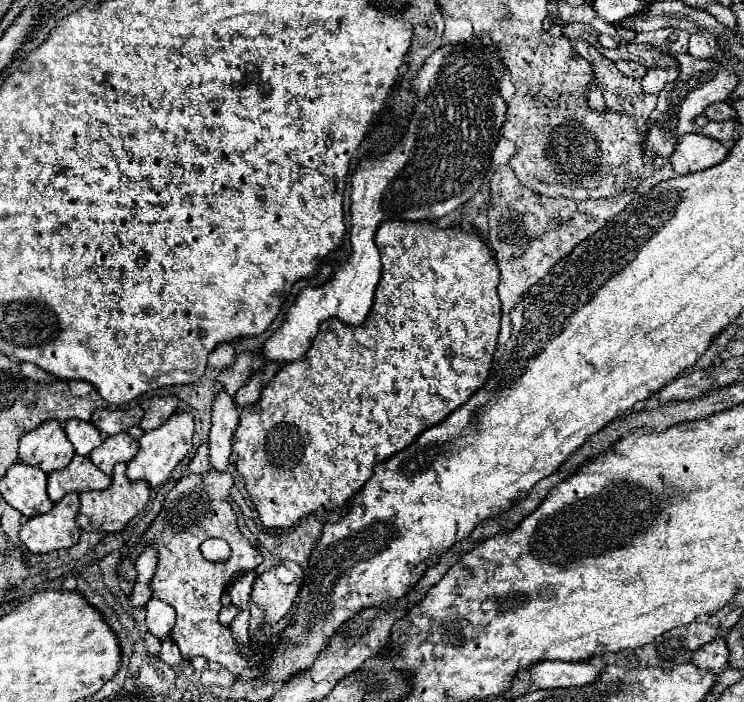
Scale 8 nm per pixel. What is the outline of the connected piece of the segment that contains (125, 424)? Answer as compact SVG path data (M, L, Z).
M140 405L128 407L128 409L98 409L92 415L92 423L106 435L116 435L138 425L142 415L144 411Z

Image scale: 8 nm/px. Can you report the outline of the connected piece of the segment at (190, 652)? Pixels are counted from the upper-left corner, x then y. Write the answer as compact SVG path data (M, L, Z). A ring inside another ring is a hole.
M212 467L206 473L190 473L182 477L166 495L162 511L156 515L142 539L130 547L130 553L124 559L118 561L116 573L126 581L136 583L136 557L140 557L144 549L152 547L158 555L156 571L150 583L152 597L166 601L176 609L176 625L170 631L170 639L180 647L182 657L192 661L202 655L208 661L220 663L232 675L240 675L248 667L248 661L236 651L230 629L218 623L218 611L222 607L220 595L238 571L255 570L264 558L236 525L236 511L230 503L232 485L232 473L212 471ZM210 537L222 537L230 543L232 557L226 563L212 563L202 557L200 545Z

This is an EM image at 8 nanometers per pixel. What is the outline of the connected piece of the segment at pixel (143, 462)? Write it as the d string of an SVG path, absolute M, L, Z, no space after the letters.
M174 413L162 427L158 427L154 431L146 431L144 437L138 441L140 449L138 449L136 457L128 463L128 469L126 469L128 479L146 479L152 487L168 481L172 469L190 451L192 435L194 435L194 417L190 413Z

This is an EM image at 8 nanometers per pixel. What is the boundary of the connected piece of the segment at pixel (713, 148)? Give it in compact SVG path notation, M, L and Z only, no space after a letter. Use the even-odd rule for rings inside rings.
M684 135L678 139L676 151L670 157L670 163L676 171L676 175L686 175L686 173L694 173L706 167L712 167L716 163L720 163L724 157L728 155L728 149L714 141L708 139L704 135Z

